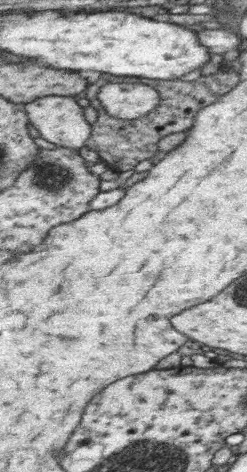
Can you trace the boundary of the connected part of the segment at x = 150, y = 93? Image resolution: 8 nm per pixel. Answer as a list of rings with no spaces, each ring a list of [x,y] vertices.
[[[138,83],[107,84],[100,89],[99,97],[110,116],[126,120],[150,115],[161,103],[158,90]]]

